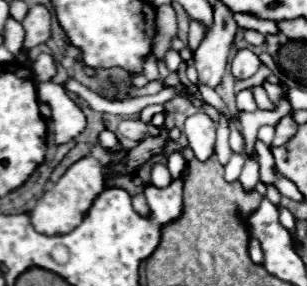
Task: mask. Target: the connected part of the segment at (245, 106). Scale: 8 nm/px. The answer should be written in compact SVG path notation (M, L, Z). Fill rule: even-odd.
M243 89L237 93L237 109L239 111L255 111L257 109L257 103L249 89Z

